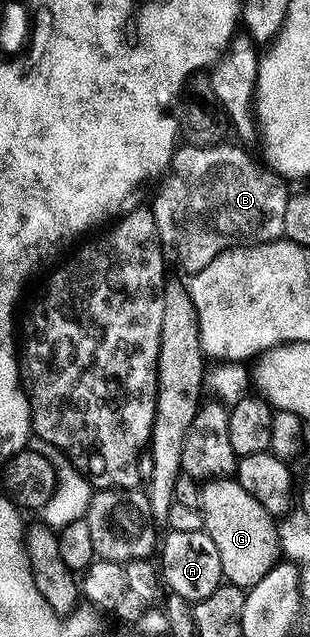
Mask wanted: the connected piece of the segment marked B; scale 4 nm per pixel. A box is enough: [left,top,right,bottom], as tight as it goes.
[149,143,289,274]

